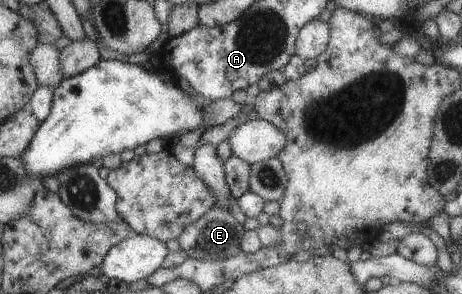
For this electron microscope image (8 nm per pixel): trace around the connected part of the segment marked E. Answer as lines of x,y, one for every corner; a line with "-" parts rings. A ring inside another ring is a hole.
215,206
188,224
178,242
188,258
225,260
241,252
243,231
243,224
227,208

